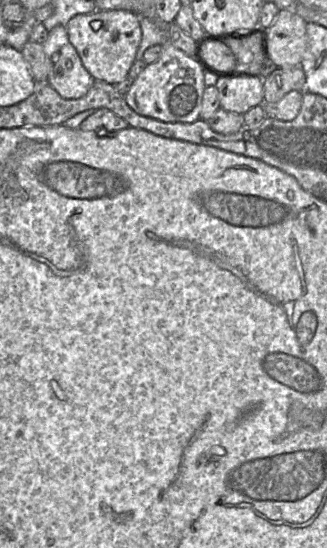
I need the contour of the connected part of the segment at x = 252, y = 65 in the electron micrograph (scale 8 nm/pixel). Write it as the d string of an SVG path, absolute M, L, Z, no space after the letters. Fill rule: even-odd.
M259 34L244 38L227 38L222 41L234 53L235 70L241 75L259 76L265 59Z

